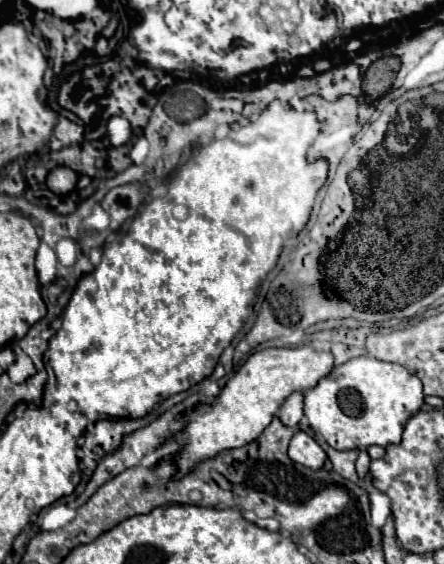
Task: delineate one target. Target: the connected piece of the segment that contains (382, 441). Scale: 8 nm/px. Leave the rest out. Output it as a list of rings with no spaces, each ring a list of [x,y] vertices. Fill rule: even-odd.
[[[357,357],[333,369],[315,389],[305,393],[305,417],[309,427],[323,435],[339,451],[367,449],[371,445],[397,445],[405,423],[423,405],[423,385],[405,367],[371,357]]]

